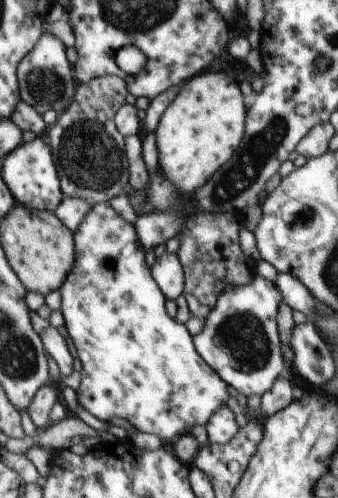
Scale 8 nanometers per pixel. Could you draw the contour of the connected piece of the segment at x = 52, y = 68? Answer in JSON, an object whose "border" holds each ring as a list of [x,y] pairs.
{"border":[[[45,32],[18,65],[17,77],[21,100],[35,108],[41,115],[52,109],[61,115],[69,104],[72,104],[77,91],[78,80],[73,71],[74,65],[68,61],[66,48],[67,46],[57,36]]]}

